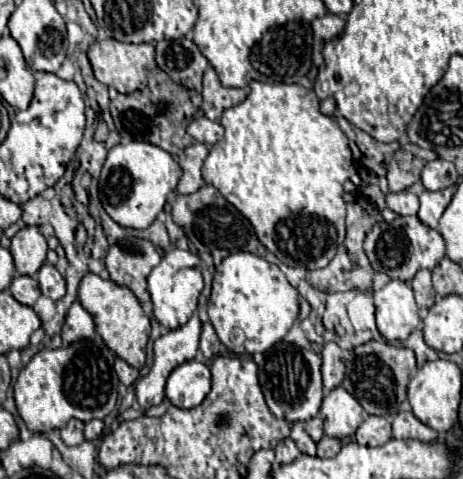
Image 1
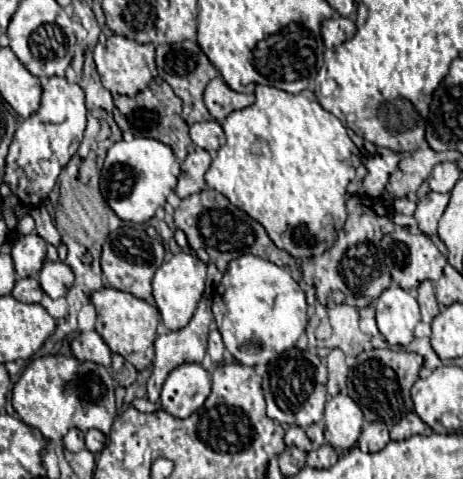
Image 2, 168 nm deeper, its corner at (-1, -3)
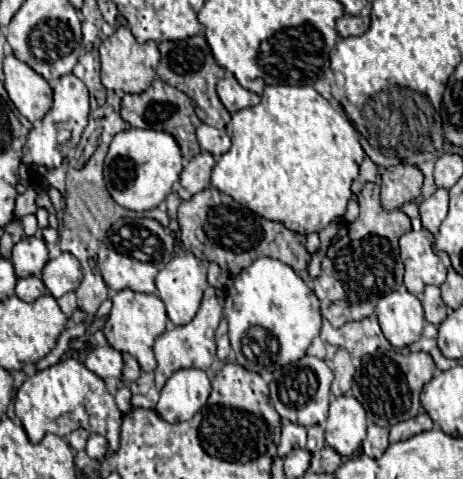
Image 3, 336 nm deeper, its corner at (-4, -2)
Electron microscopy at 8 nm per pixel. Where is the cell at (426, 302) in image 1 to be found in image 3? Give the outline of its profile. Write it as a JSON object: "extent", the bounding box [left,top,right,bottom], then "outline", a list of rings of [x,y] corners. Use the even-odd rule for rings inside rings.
{"extent":[422,285,446,325],"outline":[[[428,285],[424,289],[424,297],[422,297],[422,305],[424,305],[424,313],[426,319],[434,325],[440,325],[446,319],[446,305],[440,297],[440,289],[436,285]]]}

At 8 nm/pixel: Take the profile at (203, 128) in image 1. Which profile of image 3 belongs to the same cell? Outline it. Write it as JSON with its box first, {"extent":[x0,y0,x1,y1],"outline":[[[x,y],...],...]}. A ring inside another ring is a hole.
{"extent":[196,123,230,157],"outline":[[[202,123],[196,129],[196,137],[202,149],[206,149],[208,153],[212,153],[214,157],[220,157],[224,151],[228,151],[230,147],[230,137],[226,131],[220,131],[216,127],[210,127],[206,123]]]}

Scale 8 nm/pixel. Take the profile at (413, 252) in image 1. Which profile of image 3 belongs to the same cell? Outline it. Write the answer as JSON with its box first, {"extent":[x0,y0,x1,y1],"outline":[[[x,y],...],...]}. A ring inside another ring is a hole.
{"extent":[400,231,446,295],"outline":[[[408,231],[400,237],[400,259],[406,267],[404,285],[414,295],[420,295],[426,285],[442,285],[446,279],[446,267],[430,239],[426,231]]]}

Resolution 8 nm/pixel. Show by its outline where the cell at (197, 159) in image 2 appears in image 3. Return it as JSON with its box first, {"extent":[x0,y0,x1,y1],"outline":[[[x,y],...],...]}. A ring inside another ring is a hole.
{"extent":[176,151,214,199],"outline":[[[202,151],[196,157],[192,157],[184,167],[180,181],[176,183],[176,193],[182,199],[190,199],[198,191],[210,187],[212,167],[214,167],[214,157],[208,151]]]}

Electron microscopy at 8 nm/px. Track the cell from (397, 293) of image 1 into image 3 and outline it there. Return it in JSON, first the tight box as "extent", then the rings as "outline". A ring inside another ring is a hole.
{"extent":[376,289,424,349],"outline":[[[406,289],[384,295],[376,305],[376,317],[380,321],[384,337],[398,349],[404,349],[418,341],[424,325],[422,303]]]}

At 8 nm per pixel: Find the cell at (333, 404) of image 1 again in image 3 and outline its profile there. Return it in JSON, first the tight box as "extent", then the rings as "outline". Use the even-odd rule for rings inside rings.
{"extent":[326,395,366,457],"outline":[[[342,395],[330,403],[326,443],[334,447],[342,457],[356,453],[366,437],[366,411],[352,397]]]}

